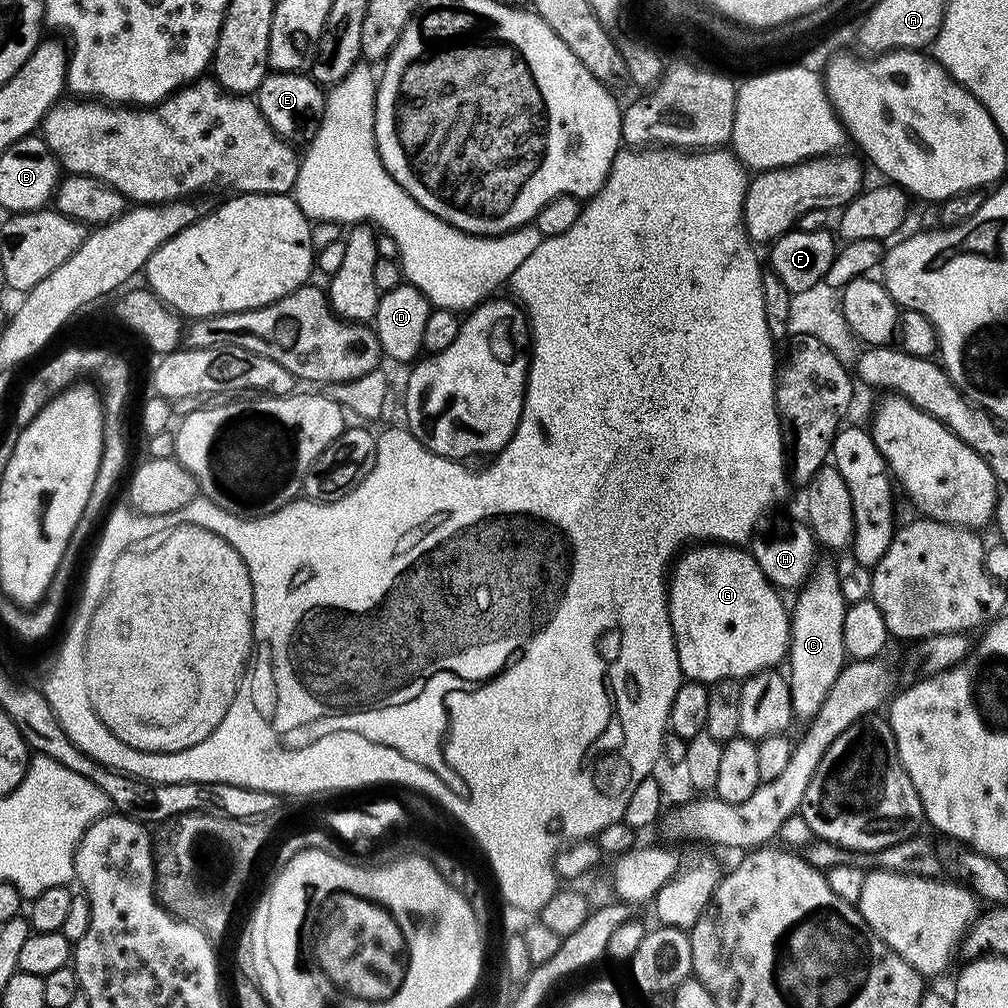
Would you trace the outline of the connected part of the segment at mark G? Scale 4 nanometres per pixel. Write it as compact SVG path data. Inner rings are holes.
M700 542L685 547L671 565L668 622L676 639L679 671L689 680L707 685L716 680L743 681L755 672L775 669L788 655L789 605L762 574L751 551L742 549Z

